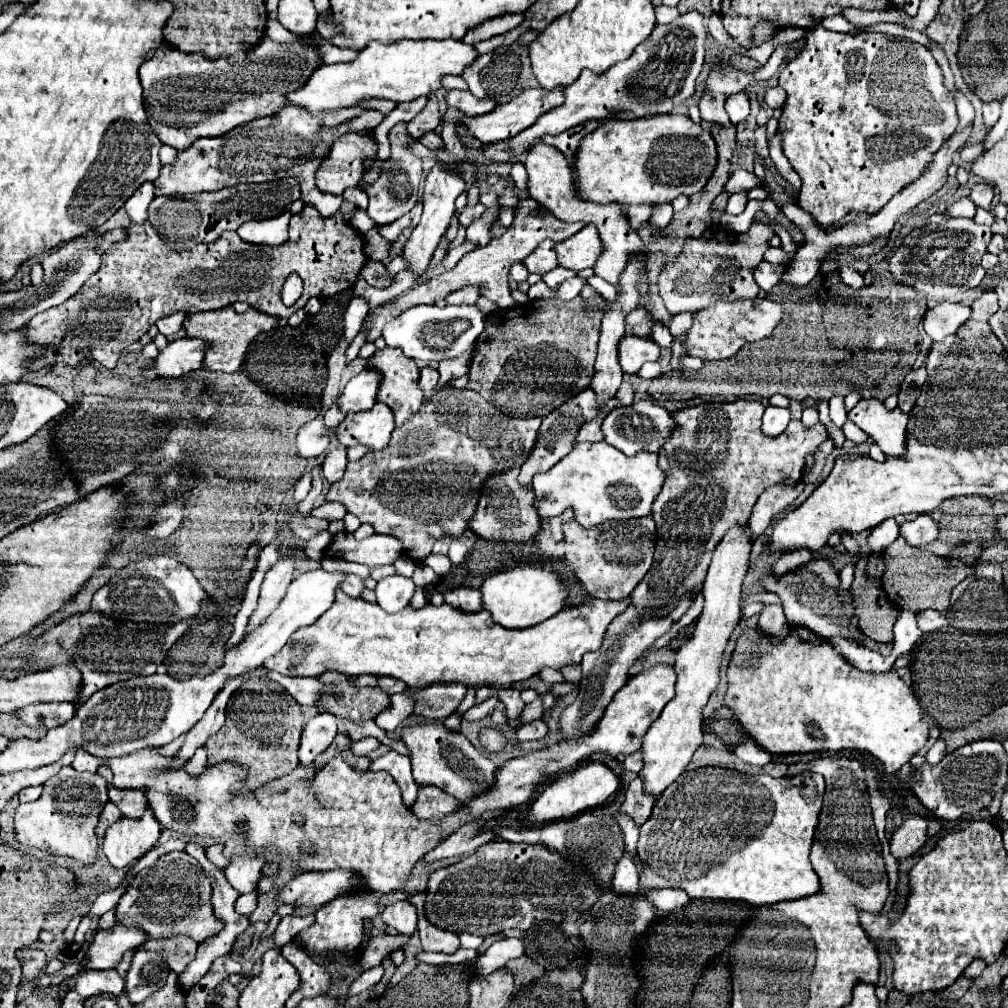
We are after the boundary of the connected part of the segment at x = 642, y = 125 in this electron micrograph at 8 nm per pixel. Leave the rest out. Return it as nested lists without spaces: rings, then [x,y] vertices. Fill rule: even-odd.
[[[651,115],[633,121],[607,119],[583,137],[573,163],[575,191],[593,203],[671,203],[677,195],[693,195],[705,187],[717,163],[709,129],[695,125],[689,115]]]

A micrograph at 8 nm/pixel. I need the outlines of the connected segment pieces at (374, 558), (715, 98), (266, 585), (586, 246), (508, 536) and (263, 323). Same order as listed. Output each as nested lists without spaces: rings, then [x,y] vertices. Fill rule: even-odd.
[[[341,533],[331,539],[325,555],[375,567],[375,565],[393,563],[397,557],[401,557],[403,543],[397,537],[387,537],[377,533],[373,533],[363,541],[355,541],[351,533]]]
[[[719,63],[705,83],[705,93],[699,103],[701,119],[719,127],[731,127],[731,121],[725,113],[725,101],[729,95],[745,91],[751,83],[753,75],[737,71],[727,63]]]
[[[289,549],[287,555],[283,555],[267,571],[265,581],[261,585],[257,609],[253,611],[253,615],[249,617],[249,623],[247,623],[247,633],[251,633],[251,629],[255,629],[255,625],[261,625],[267,619],[267,613],[273,613],[279,607],[283,593],[287,593],[287,587],[295,577],[295,565],[297,565],[297,557],[295,557],[293,549]]]
[[[585,225],[567,241],[557,243],[555,249],[561,267],[581,271],[595,265],[599,253],[603,253],[603,241],[599,241],[599,231],[595,229],[595,225]]]
[[[507,469],[507,473],[495,473],[495,477],[487,477],[481,489],[481,497],[477,501],[477,509],[469,521],[469,529],[491,541],[513,541],[523,543],[531,541],[539,533],[539,517],[533,507],[535,493],[531,487],[517,483],[519,469]]]
[[[231,305],[223,307],[219,311],[191,313],[191,315],[187,315],[187,319],[183,323],[187,337],[199,337],[199,339],[207,341],[207,353],[203,357],[203,367],[211,369],[211,371],[225,371],[225,373],[233,373],[233,371],[241,369],[245,355],[247,355],[247,347],[255,339],[255,335],[265,329],[273,329],[273,327],[277,327],[275,317],[259,313],[255,309],[237,313]]]

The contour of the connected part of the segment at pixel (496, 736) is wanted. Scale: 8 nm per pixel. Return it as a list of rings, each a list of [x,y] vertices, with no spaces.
[[[483,727],[479,733],[479,741],[487,753],[503,753],[509,745],[505,731],[495,727]]]

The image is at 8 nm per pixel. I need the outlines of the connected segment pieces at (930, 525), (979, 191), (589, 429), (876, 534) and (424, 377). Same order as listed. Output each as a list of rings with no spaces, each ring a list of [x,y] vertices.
[[[917,515],[913,521],[907,521],[901,525],[901,533],[907,539],[909,545],[913,547],[923,547],[929,545],[937,539],[939,535],[939,527],[937,523],[931,519],[931,515]]]
[[[977,183],[973,185],[971,189],[971,195],[969,199],[977,205],[977,207],[983,207],[983,209],[991,209],[991,201],[993,201],[993,187],[989,183]]]
[[[601,417],[595,419],[595,421],[589,421],[583,425],[583,429],[579,431],[579,437],[577,441],[601,441]]]
[[[889,518],[870,531],[867,541],[869,541],[869,547],[873,549],[873,553],[881,554],[899,535],[897,522],[894,518]]]
[[[431,367],[421,369],[421,377],[419,377],[419,389],[423,389],[425,399],[427,399],[427,397],[429,397],[429,395],[435,391],[437,383],[439,383],[439,373],[437,373],[437,369],[431,369]]]

